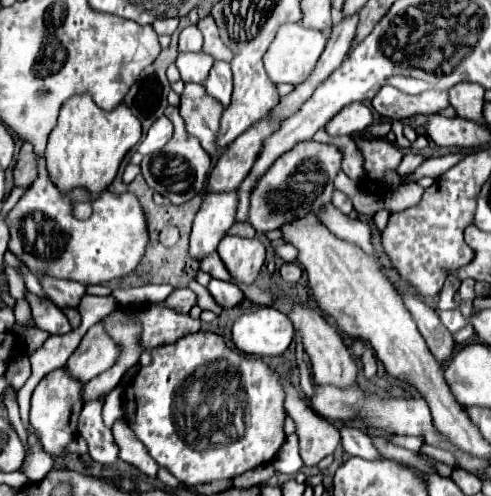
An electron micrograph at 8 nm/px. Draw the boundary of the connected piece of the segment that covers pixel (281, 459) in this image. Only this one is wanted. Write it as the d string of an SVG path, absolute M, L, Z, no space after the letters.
M290 434L284 442L284 446L280 448L278 456L272 460L272 466L276 472L282 474L298 474L302 470L302 458L298 454L298 438L296 434Z

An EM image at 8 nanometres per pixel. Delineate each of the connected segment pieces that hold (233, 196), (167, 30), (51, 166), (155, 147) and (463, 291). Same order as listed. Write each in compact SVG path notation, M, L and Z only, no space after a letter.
M238 188L210 192L204 196L190 234L190 254L194 258L200 260L202 256L208 256L216 250L226 230L236 222L236 206Z
M164 18L164 20L156 20L154 24L154 30L158 34L172 34L176 28L178 28L178 18Z
M90 94L72 96L68 102L64 102L58 124L50 132L44 152L50 178L64 192L84 186L96 196L114 180L122 158L132 146L138 144L140 136L140 120L128 110L128 106L124 106L124 102L106 112L96 106Z
M160 116L160 118L152 124L152 128L150 128L148 134L146 134L146 138L138 144L136 150L138 150L142 156L154 154L154 152L162 150L162 148L170 142L172 134L174 134L172 122L170 122L166 116Z
M470 278L461 282L458 293L462 302L473 301L475 299L474 286L475 281Z

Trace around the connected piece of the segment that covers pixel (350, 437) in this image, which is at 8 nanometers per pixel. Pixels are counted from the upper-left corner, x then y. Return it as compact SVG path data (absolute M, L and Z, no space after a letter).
M342 426L340 434L342 434L342 446L350 456L358 456L358 458L364 458L364 460L386 460L378 452L378 448L372 444L370 436L360 432L358 428Z

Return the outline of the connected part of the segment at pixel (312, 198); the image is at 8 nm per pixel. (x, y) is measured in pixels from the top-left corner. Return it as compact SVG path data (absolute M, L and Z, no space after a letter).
M314 140L298 142L290 152L282 154L256 182L250 194L248 224L258 232L270 232L282 228L288 222L306 218L308 214L320 214L326 204L332 202L334 178L342 172L342 150L332 144L320 144Z

